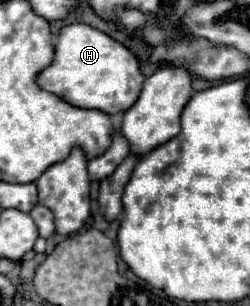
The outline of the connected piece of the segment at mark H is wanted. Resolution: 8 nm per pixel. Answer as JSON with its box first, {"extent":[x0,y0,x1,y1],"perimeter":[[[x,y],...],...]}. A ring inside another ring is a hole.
{"extent":[38,24,144,114],"perimeter":[[[70,24],[60,30],[54,62],[38,74],[38,86],[42,90],[60,96],[72,106],[94,108],[106,114],[126,112],[136,102],[140,86],[132,86],[132,80],[138,84],[144,82],[144,74],[134,52],[86,24]]]}

